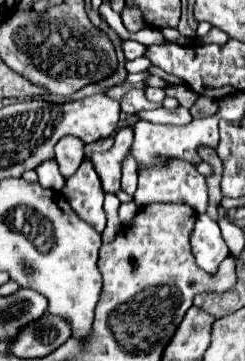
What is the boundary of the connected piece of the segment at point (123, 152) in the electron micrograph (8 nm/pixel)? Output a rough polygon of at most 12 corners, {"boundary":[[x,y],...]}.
{"boundary":[[124,126],[108,152],[92,154],[104,192],[120,190],[122,160],[130,154],[134,128]]}

